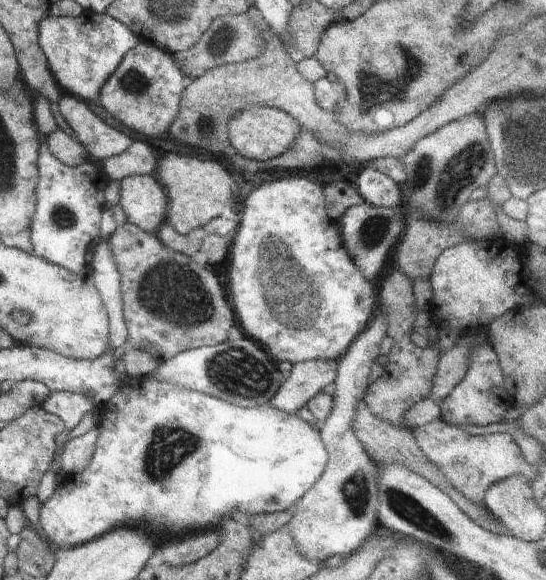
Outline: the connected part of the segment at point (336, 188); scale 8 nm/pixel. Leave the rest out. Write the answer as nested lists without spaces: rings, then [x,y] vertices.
[[[338,181],[323,188],[325,195],[325,210],[336,222],[346,213],[348,208],[360,205],[364,198],[352,188],[350,182]]]

